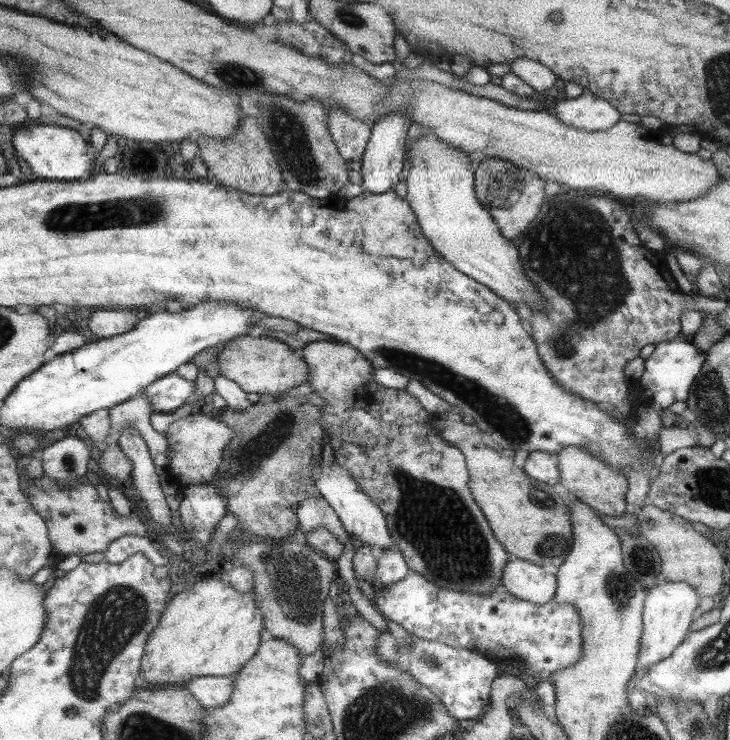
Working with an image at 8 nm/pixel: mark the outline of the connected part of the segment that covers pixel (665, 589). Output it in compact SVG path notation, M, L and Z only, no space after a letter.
M662 582L647 592L643 608L643 632L641 652L638 652L637 659L637 676L644 676L652 664L666 660L677 650L682 640L689 636L700 599L697 590L686 582Z

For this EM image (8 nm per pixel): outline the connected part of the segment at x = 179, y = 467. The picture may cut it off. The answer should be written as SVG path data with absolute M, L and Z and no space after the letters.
M190 414L176 420L166 429L168 442L168 460L170 460L170 474L178 488L185 494L186 488L196 484L208 484L215 475L216 468L224 462L224 449L232 440L234 430L220 422L218 417L207 414Z

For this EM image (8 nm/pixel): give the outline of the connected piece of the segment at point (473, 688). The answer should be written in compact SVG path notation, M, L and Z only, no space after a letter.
M382 631L378 637L378 658L394 664L398 670L406 670L420 682L430 688L440 700L445 704L450 712L450 716L458 718L462 723L464 718L472 720L480 718L480 714L484 712L484 708L490 704L490 684L493 684L494 676L496 676L496 664L492 660L488 660L486 655L476 653L472 649L452 647L442 641L429 641L418 638L416 635L410 635L410 638L396 639L390 631Z

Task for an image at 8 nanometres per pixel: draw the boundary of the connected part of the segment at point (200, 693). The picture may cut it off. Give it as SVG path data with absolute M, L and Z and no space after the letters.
M235 675L194 677L181 688L189 689L206 711L212 711L214 707L220 707L228 702L234 690L234 679L236 679Z

